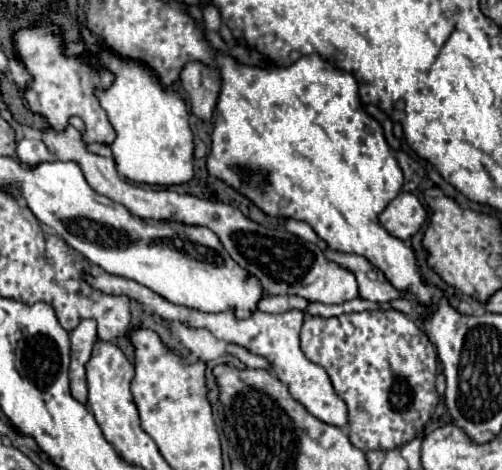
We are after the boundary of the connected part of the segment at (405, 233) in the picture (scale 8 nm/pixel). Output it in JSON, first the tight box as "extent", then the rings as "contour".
{"extent":[378,192,426,240],"contour":[[[400,192],[378,214],[378,222],[388,230],[388,234],[400,240],[410,240],[410,236],[414,236],[426,222],[426,210],[414,194]]]}

